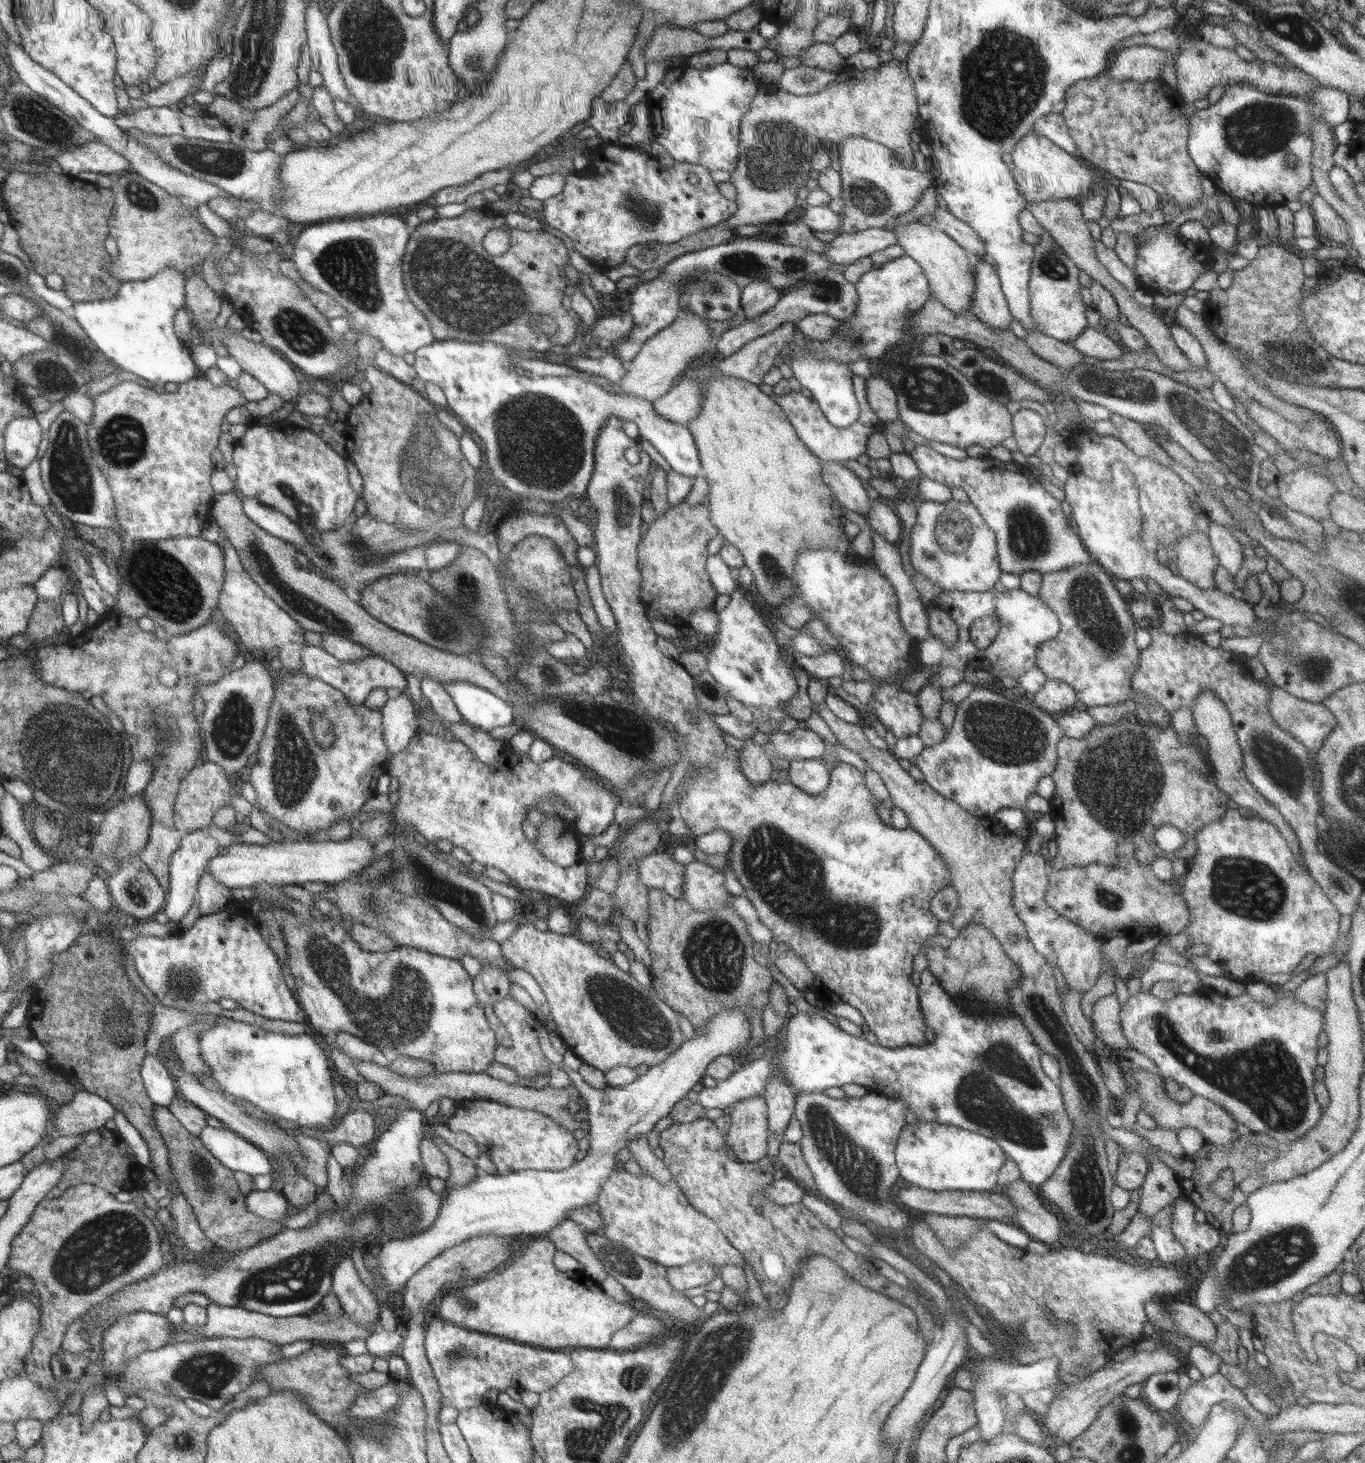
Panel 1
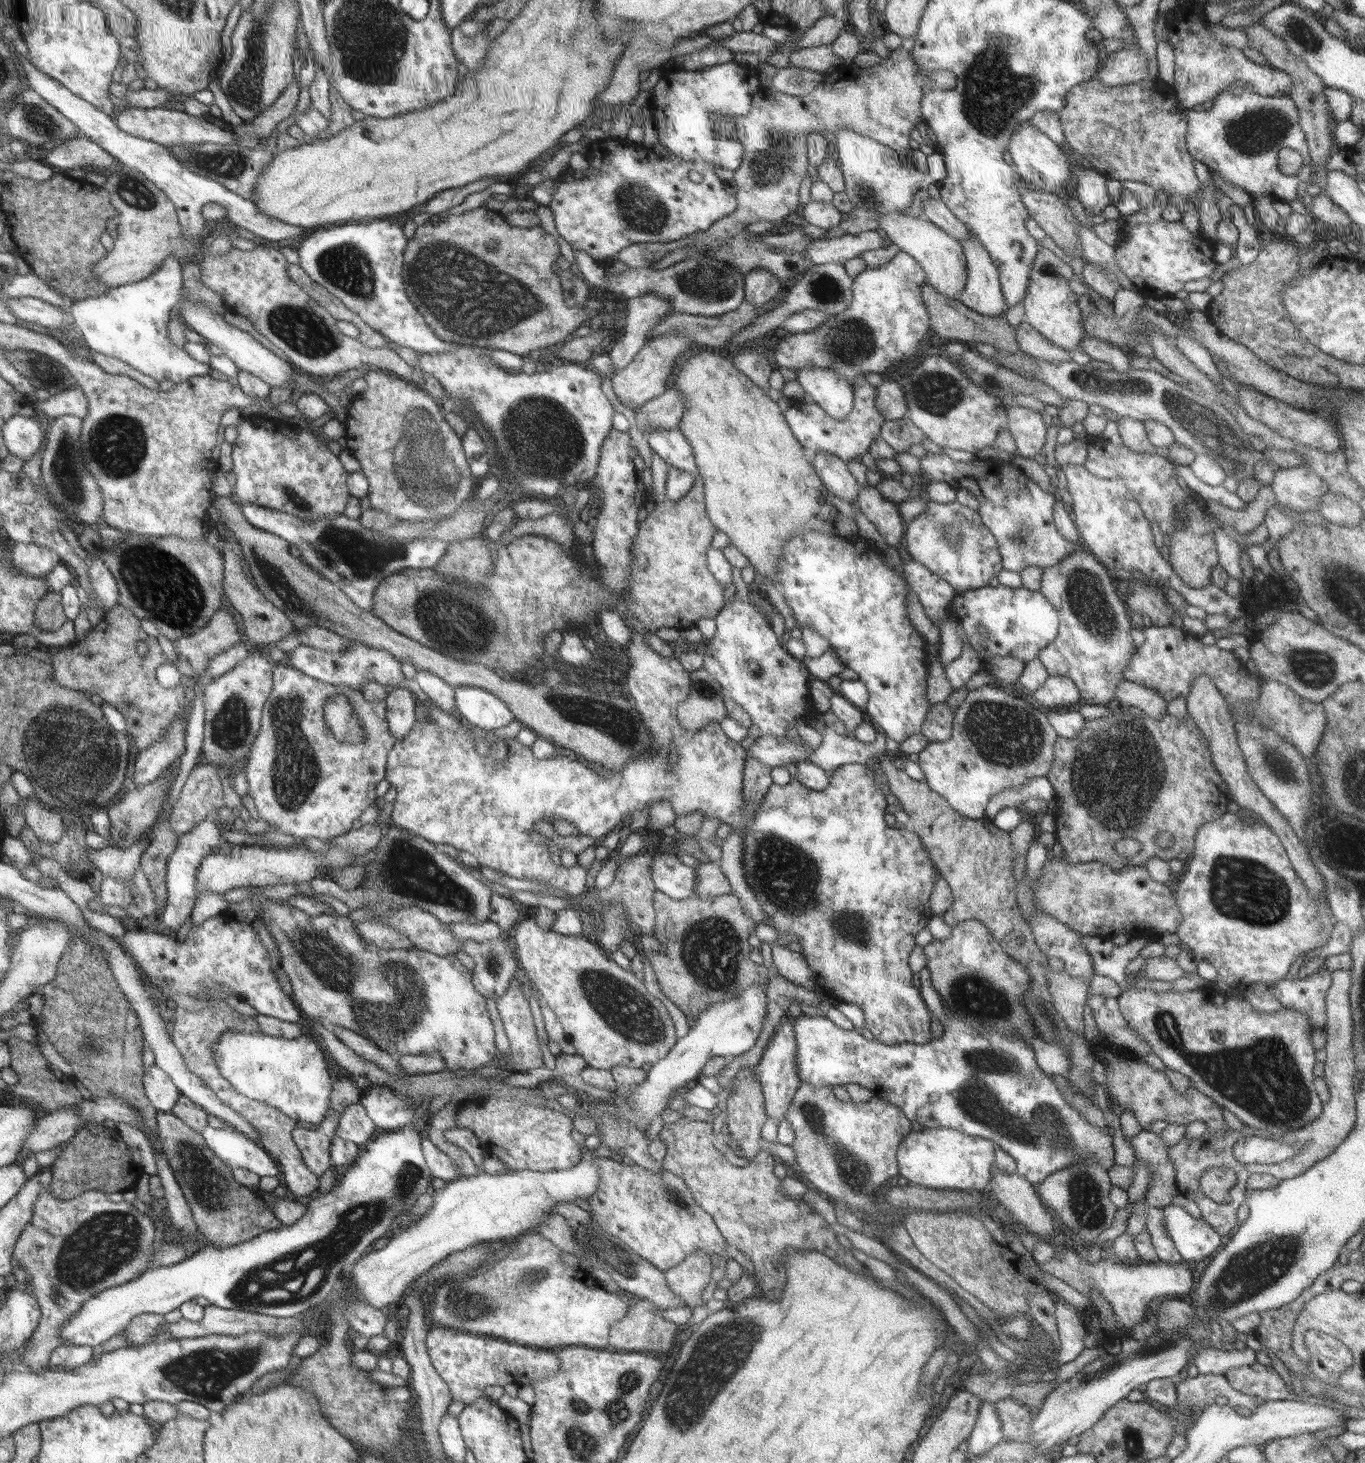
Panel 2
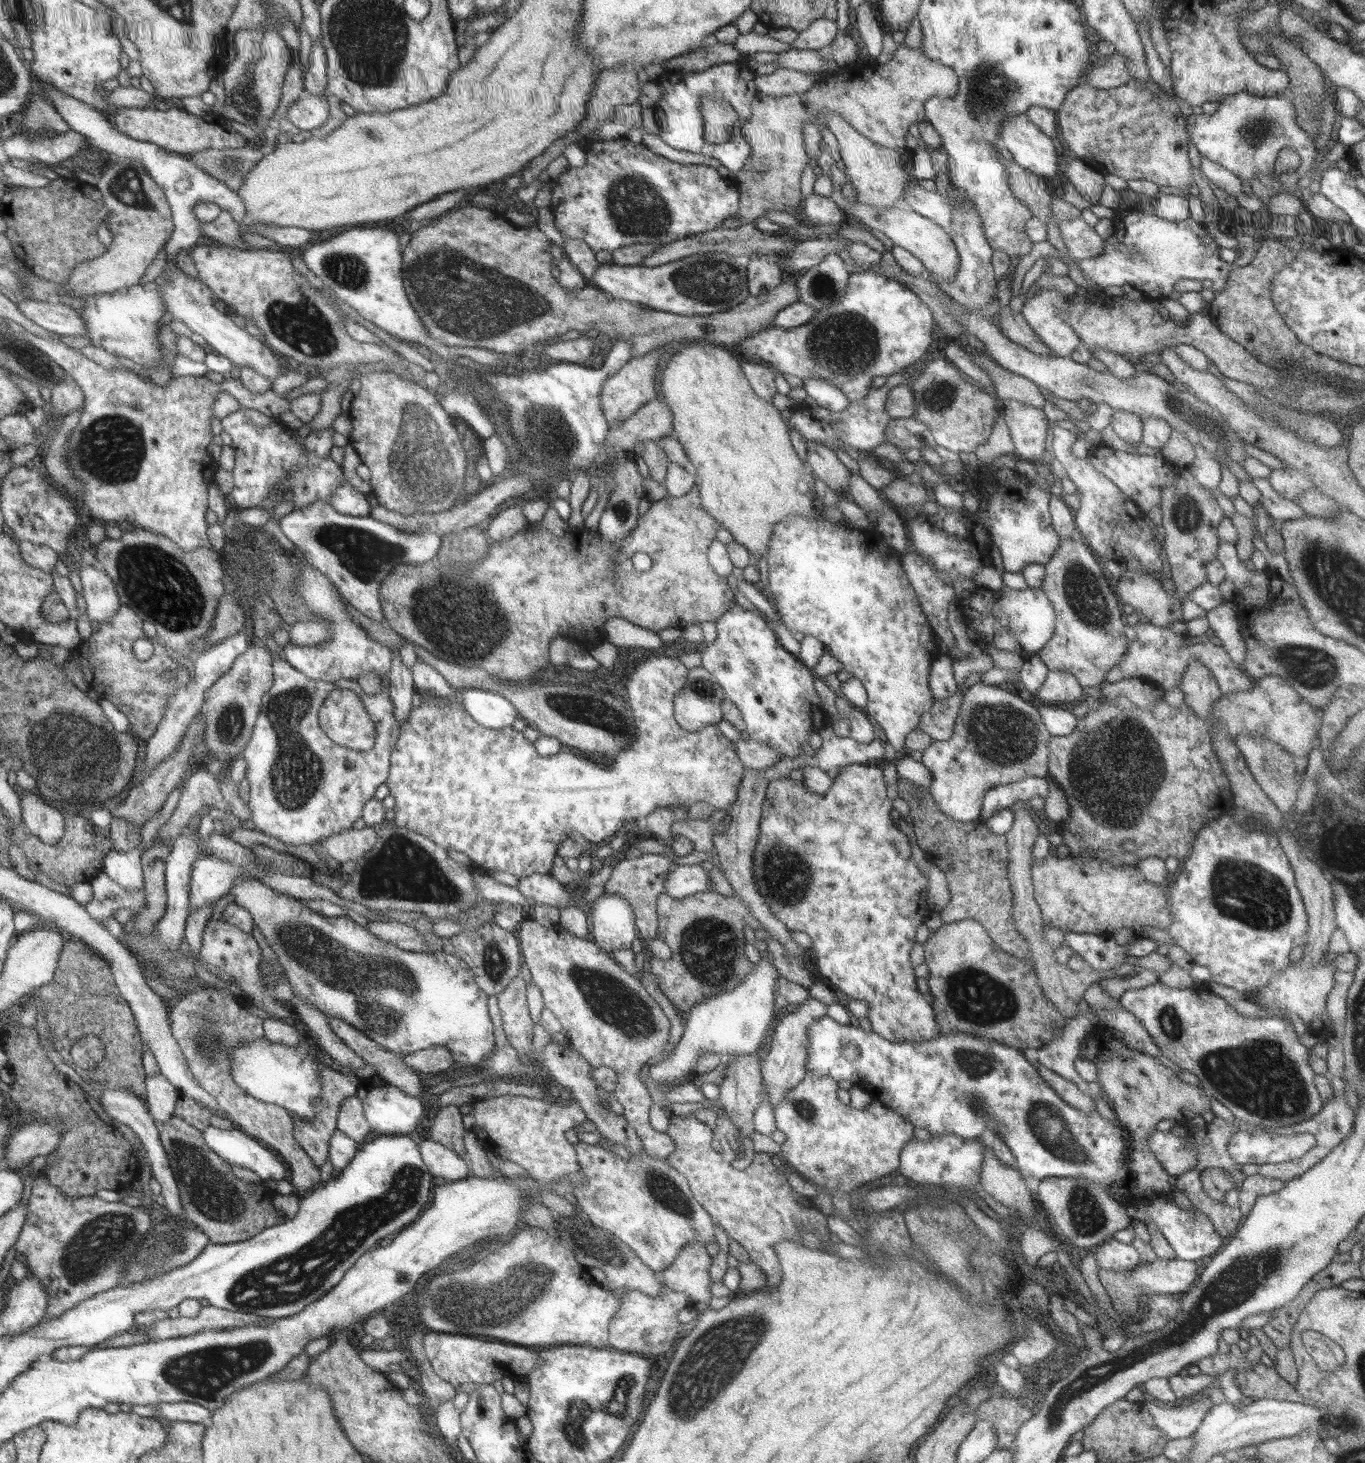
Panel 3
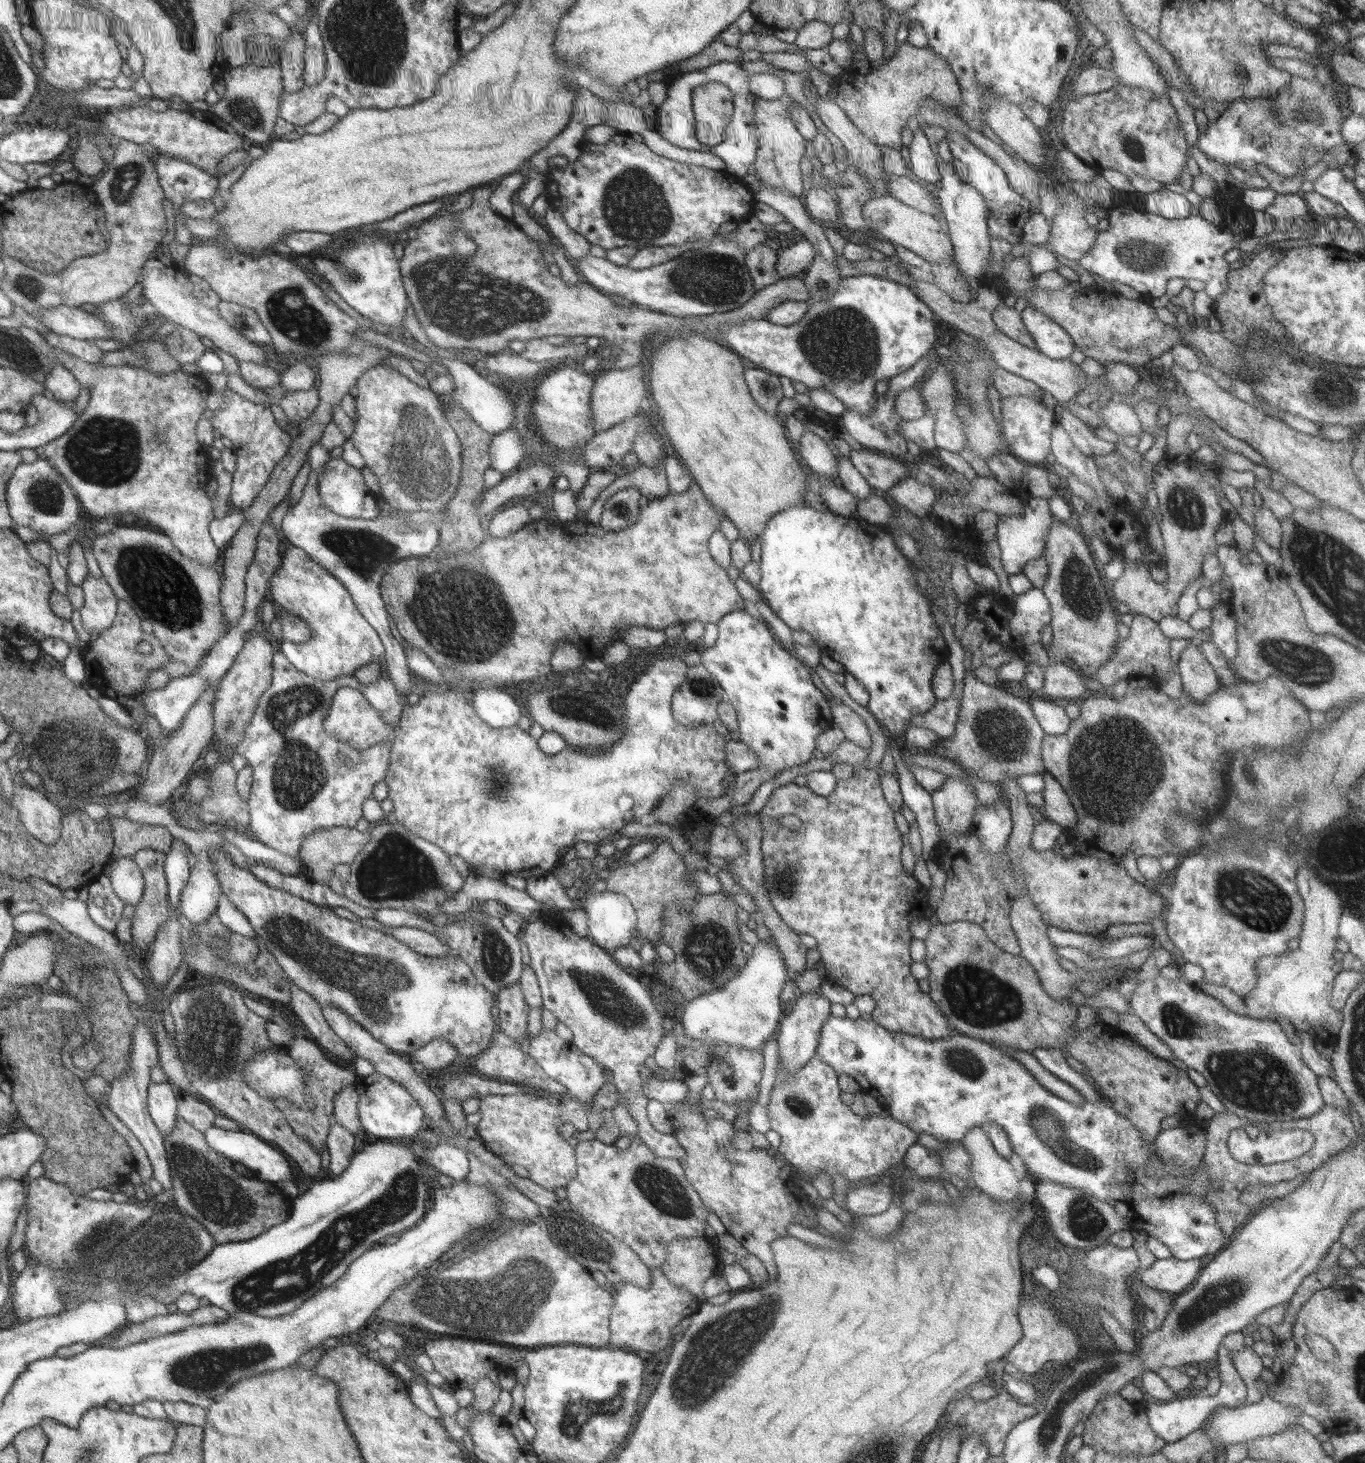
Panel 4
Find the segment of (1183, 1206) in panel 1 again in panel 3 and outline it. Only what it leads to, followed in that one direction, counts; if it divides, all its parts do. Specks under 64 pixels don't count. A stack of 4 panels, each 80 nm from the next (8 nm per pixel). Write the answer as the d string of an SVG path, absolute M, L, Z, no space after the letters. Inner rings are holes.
M824 1016L812 1022L812 1028L808 1028L808 1051L806 1070L811 1070L817 1076L828 1076L833 1078L835 1082L842 1082L842 1080L850 1080L854 1085L863 1088L870 1094L872 1100L878 1100L880 1104L894 1110L896 1114L900 1114L906 1122L912 1123L914 1126L925 1128L930 1132L931 1135L943 1135L953 1134L961 1136L965 1139L981 1138L987 1130L999 1134L1005 1145L1008 1146L1009 1150L1017 1160L1016 1169L1021 1172L1022 1176L1034 1176L1038 1180L1052 1179L1052 1178L1068 1178L1068 1177L1084 1177L1091 1181L1100 1183L1108 1191L1108 1194L1112 1198L1118 1197L1120 1204L1126 1206L1129 1202L1140 1203L1146 1208L1145 1215L1149 1218L1149 1221L1153 1222L1153 1225L1164 1235L1164 1238L1172 1245L1172 1248L1177 1256L1177 1259L1184 1260L1186 1262L1195 1262L1206 1256L1214 1256L1221 1248L1223 1244L1226 1244L1225 1238L1220 1236L1216 1229L1213 1228L1213 1224L1210 1218L1199 1210L1187 1211L1186 1209L1180 1209L1178 1205L1174 1203L1170 1198L1167 1197L1165 1192L1157 1192L1156 1190L1148 1189L1147 1191L1139 1190L1134 1183L1134 1175L1130 1167L1130 1149L1129 1145L1132 1142L1128 1140L1131 1138L1132 1133L1124 1125L1114 1125L1110 1121L1102 1118L1098 1110L1094 1113L1084 1113L1071 1108L1060 1095L1044 1080L1044 1077L1039 1074L1038 1069L1033 1065L1030 1060L1026 1059L1024 1053L1020 1050L1016 1050L1012 1046L1004 1046L1000 1042L992 1042L988 1038L982 1038L980 1036L966 1034L966 1032L960 1032L958 1030L950 1031L949 1034L940 1035L937 1038L929 1039L925 1042L905 1041L905 1042L890 1042L886 1041L880 1035L871 1031L870 1033L864 1032L860 1026L855 1027L851 1023L849 1024L838 1024L835 1020L828 1016Z

